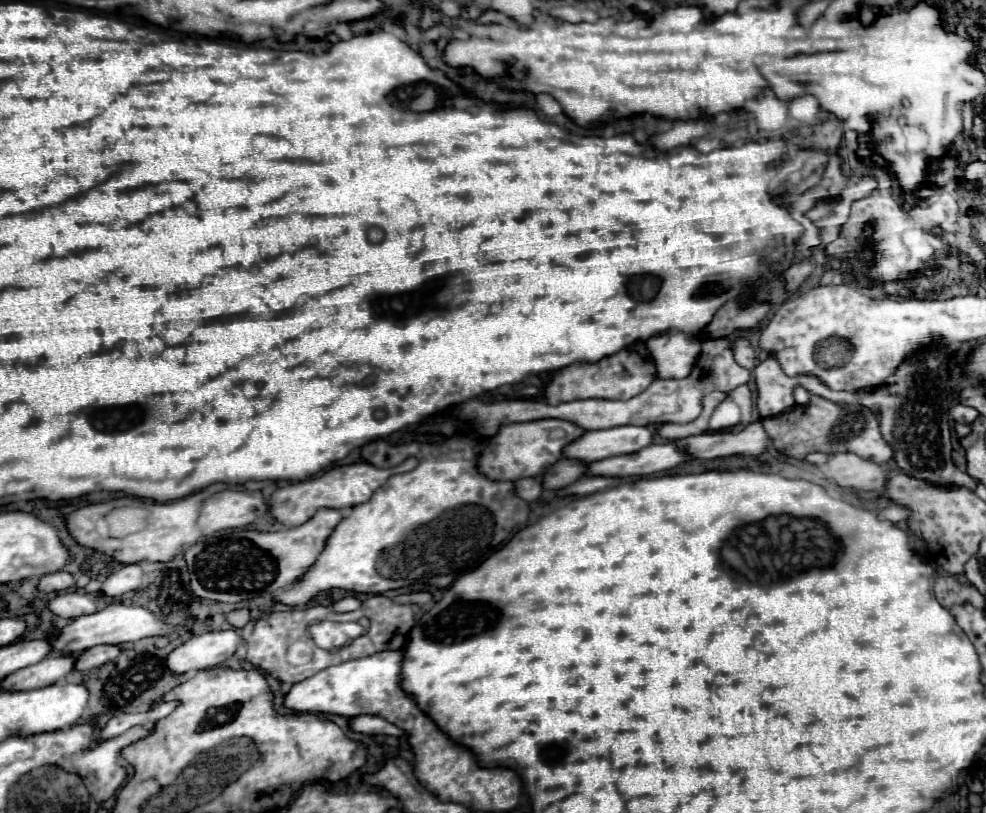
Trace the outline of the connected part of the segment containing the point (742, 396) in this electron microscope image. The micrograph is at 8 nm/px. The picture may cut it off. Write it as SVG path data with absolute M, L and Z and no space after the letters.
M740 386L740 388L736 388L732 392L732 398L740 406L740 410L742 410L742 420L740 420L740 424L732 432L740 432L742 428L746 428L750 424L750 416L752 416L752 392L748 390L748 386Z

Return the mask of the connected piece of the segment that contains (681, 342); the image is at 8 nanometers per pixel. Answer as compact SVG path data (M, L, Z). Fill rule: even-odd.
M660 334L646 340L660 378L686 378L700 356L700 340L690 334Z

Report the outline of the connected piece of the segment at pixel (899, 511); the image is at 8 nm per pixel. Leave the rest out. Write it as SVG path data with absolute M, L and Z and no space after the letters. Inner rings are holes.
M886 506L884 510L880 510L878 512L878 518L882 518L882 520L890 520L890 522L894 522L894 524L898 524L898 522L904 522L904 518L908 516L908 512L902 508L902 506Z

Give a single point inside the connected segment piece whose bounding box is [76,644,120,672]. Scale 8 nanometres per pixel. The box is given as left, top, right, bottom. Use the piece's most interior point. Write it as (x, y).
(96, 656)

